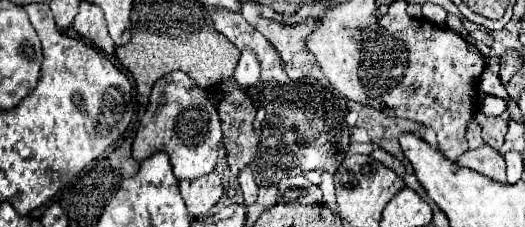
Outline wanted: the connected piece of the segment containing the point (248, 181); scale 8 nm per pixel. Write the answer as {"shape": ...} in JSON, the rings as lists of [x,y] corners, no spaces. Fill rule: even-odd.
{"shape":[[[244,169],[240,175],[238,175],[238,181],[240,181],[240,189],[244,193],[244,203],[246,205],[252,205],[258,197],[258,187],[254,183],[254,177],[250,173],[250,169]]]}

